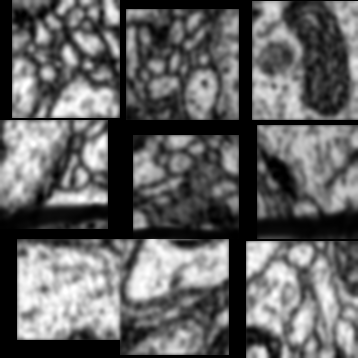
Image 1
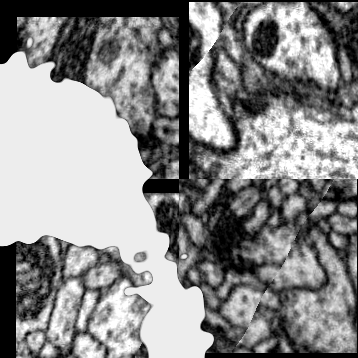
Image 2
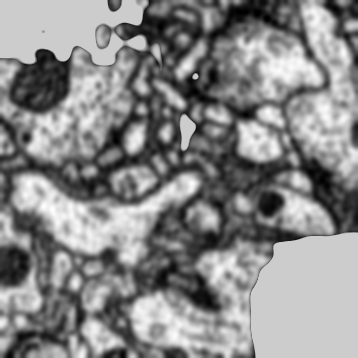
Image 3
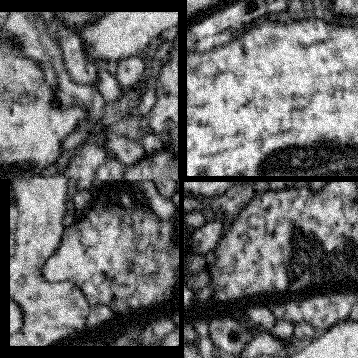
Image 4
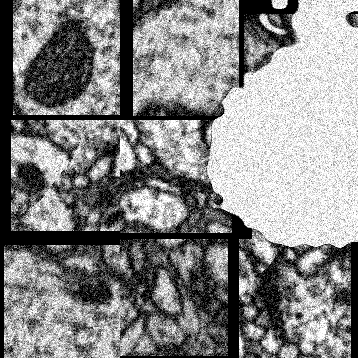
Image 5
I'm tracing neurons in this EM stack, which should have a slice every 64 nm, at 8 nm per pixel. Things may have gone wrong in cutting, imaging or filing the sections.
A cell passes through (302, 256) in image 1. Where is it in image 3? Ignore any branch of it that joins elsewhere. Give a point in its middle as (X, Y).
(92, 268)

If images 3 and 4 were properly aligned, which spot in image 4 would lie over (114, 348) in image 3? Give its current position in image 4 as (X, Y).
(68, 173)

